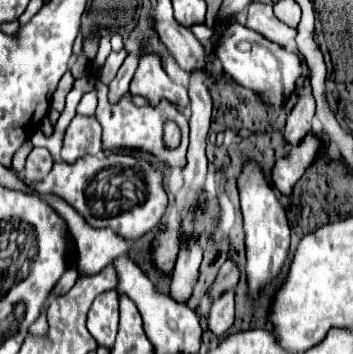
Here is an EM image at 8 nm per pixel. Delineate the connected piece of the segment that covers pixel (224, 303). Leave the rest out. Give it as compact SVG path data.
M233 291L221 295L217 301L213 301L211 313L209 313L209 331L217 337L221 337L231 325L233 325Z

